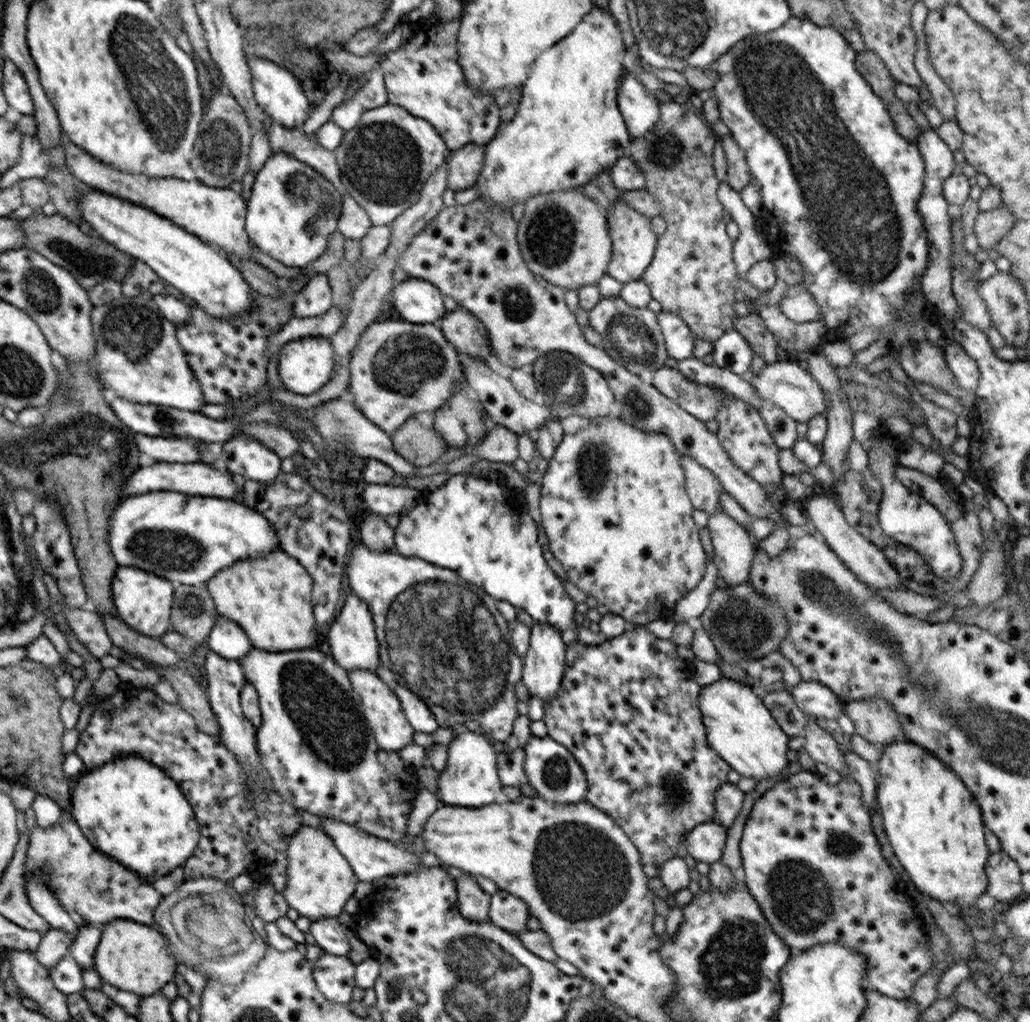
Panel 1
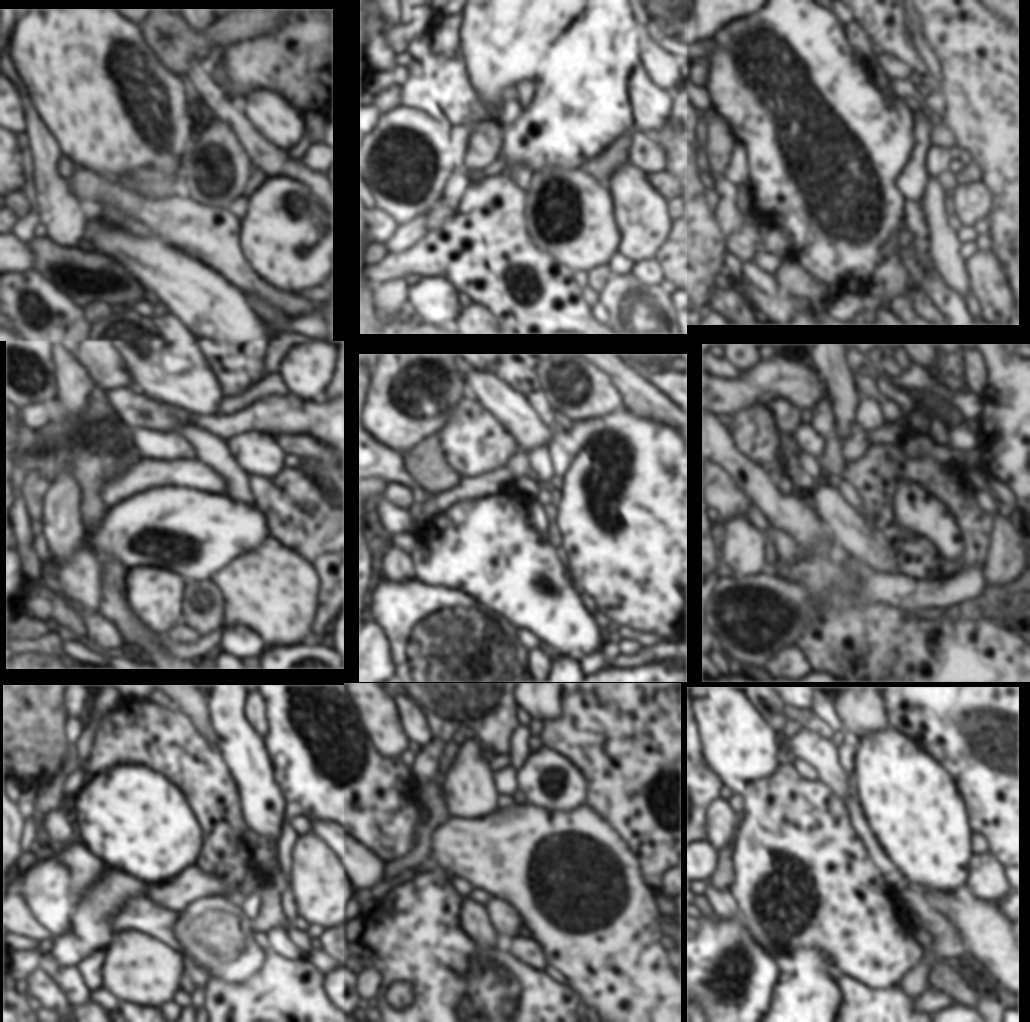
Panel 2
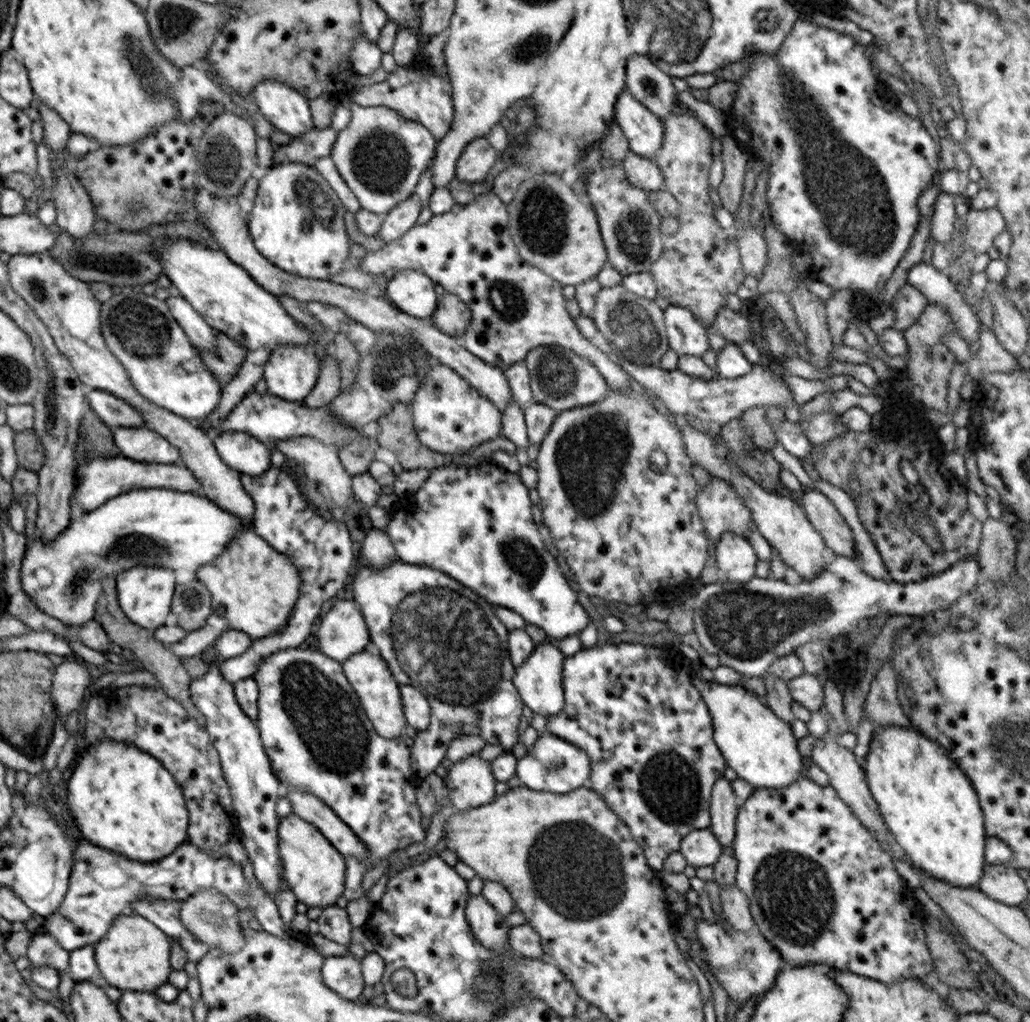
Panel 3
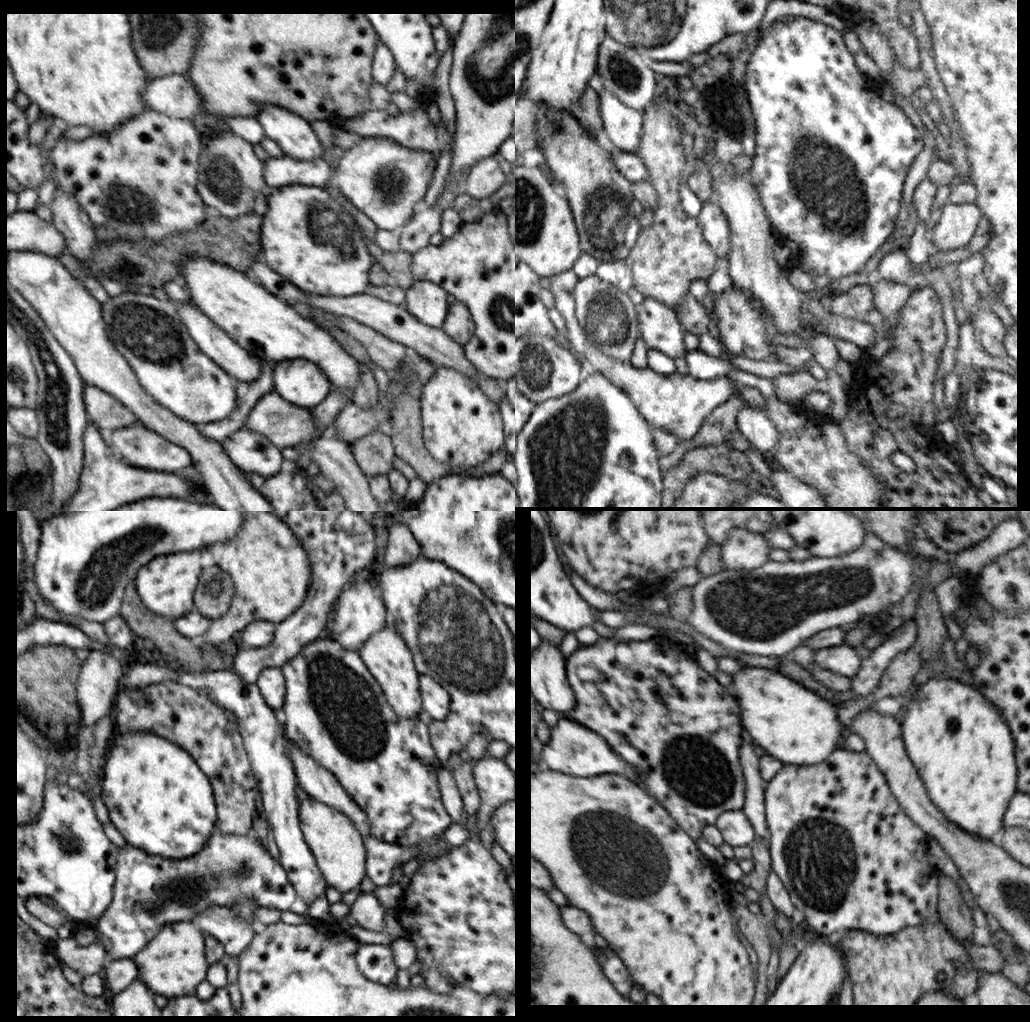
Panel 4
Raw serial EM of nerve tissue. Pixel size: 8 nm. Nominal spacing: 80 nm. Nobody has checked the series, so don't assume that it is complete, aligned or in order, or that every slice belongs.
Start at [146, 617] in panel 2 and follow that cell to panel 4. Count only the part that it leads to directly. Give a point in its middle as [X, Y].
[167, 584]

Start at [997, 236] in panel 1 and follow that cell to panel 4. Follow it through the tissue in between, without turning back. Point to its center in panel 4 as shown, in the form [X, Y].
[956, 227]

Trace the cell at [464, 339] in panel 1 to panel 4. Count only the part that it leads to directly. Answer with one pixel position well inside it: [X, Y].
[460, 325]

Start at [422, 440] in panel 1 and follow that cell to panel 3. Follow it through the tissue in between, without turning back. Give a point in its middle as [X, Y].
[397, 431]

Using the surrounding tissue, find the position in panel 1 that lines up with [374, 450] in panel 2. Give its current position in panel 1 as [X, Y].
[354, 427]

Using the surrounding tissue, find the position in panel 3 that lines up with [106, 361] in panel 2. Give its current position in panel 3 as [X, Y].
[96, 363]

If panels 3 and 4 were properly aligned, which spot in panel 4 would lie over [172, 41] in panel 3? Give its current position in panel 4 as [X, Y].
[161, 43]

